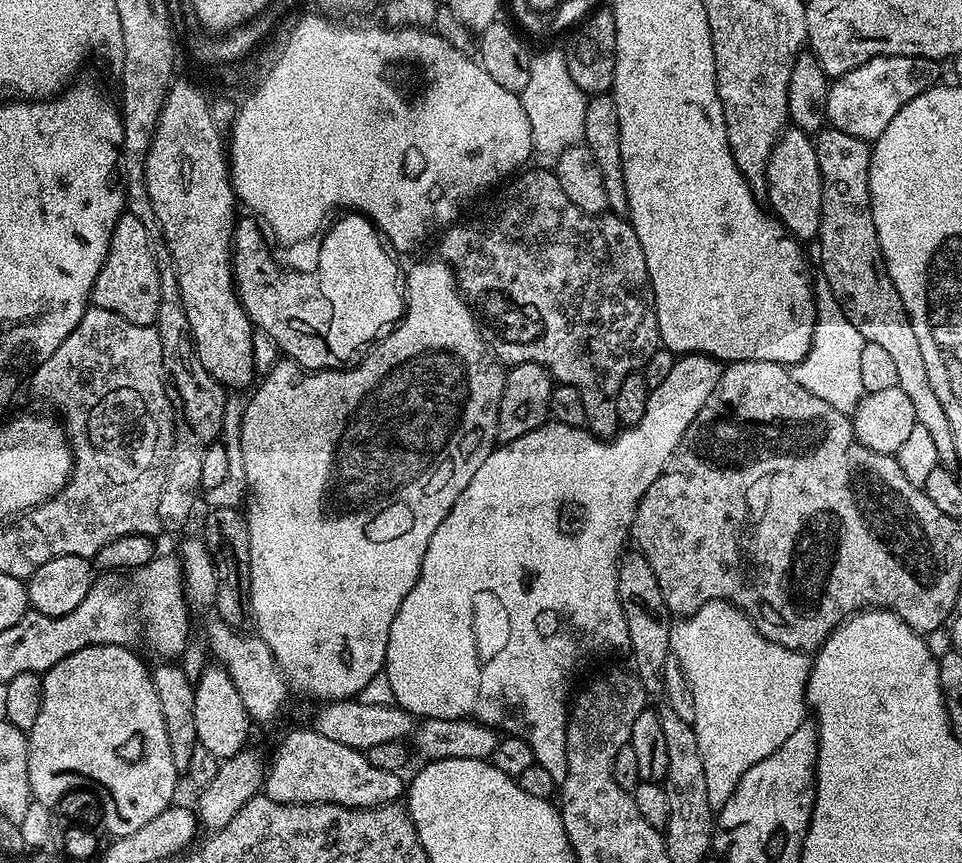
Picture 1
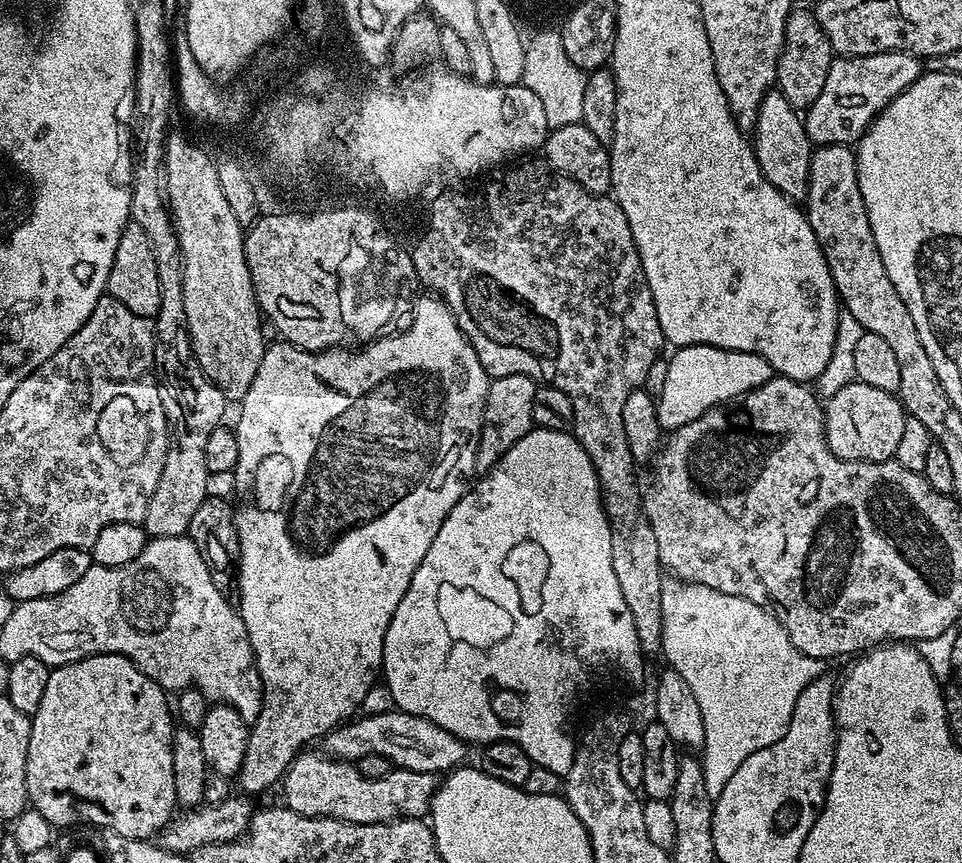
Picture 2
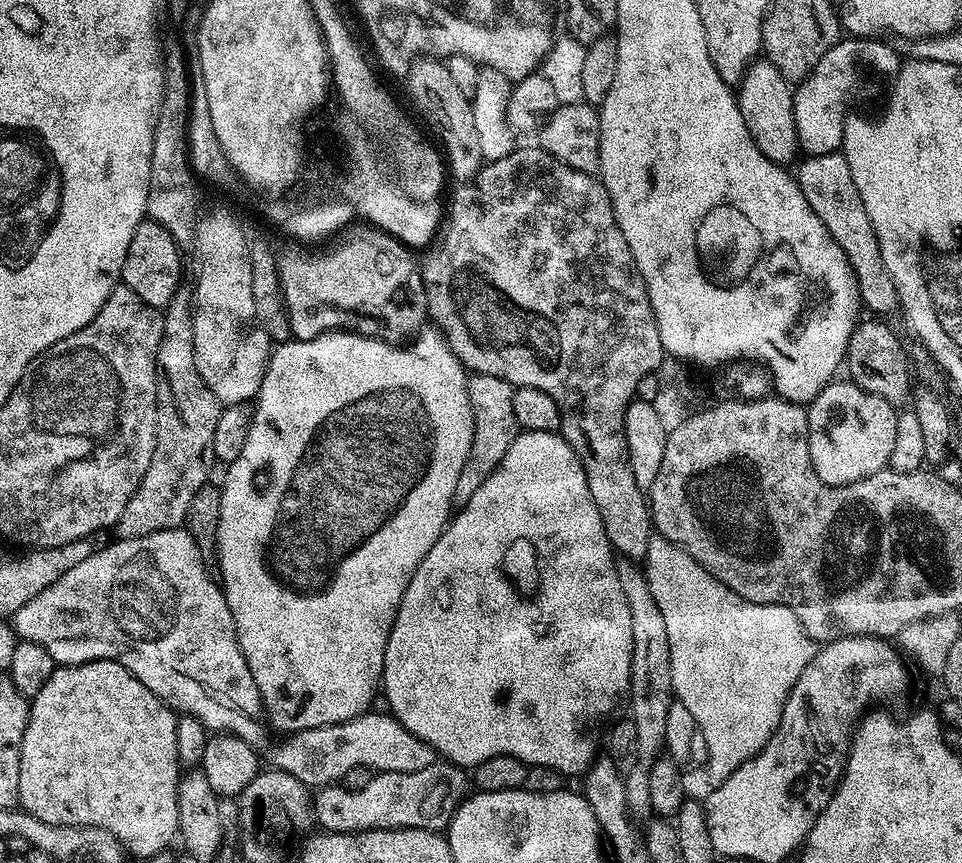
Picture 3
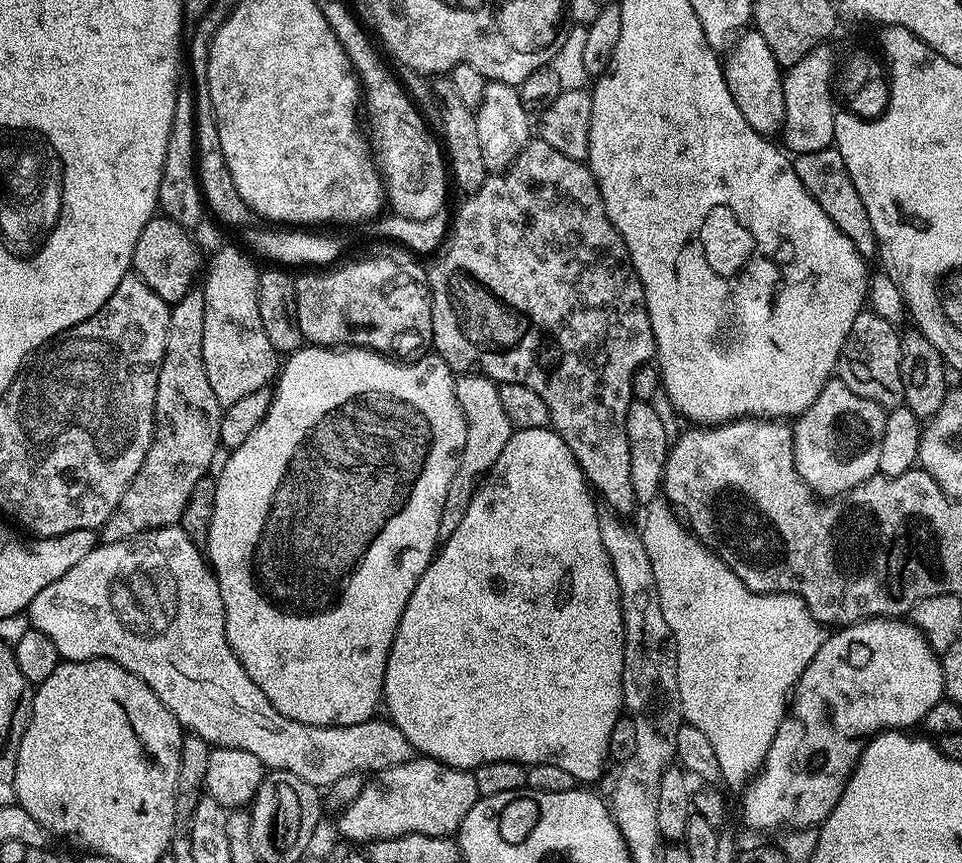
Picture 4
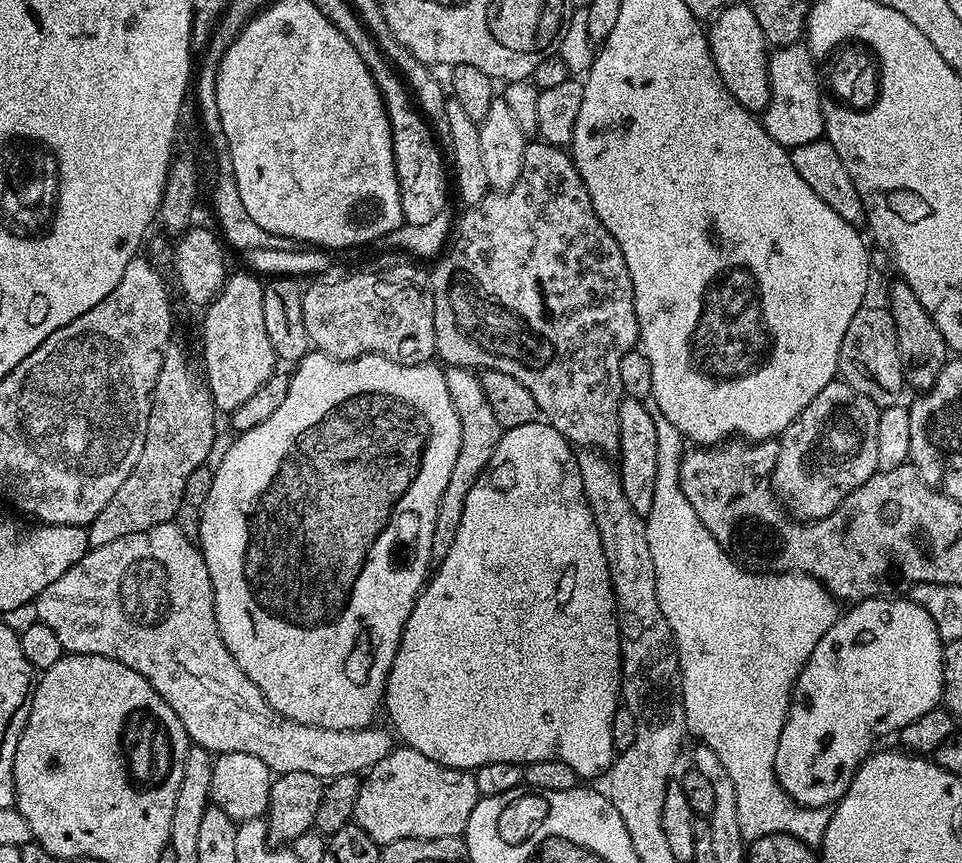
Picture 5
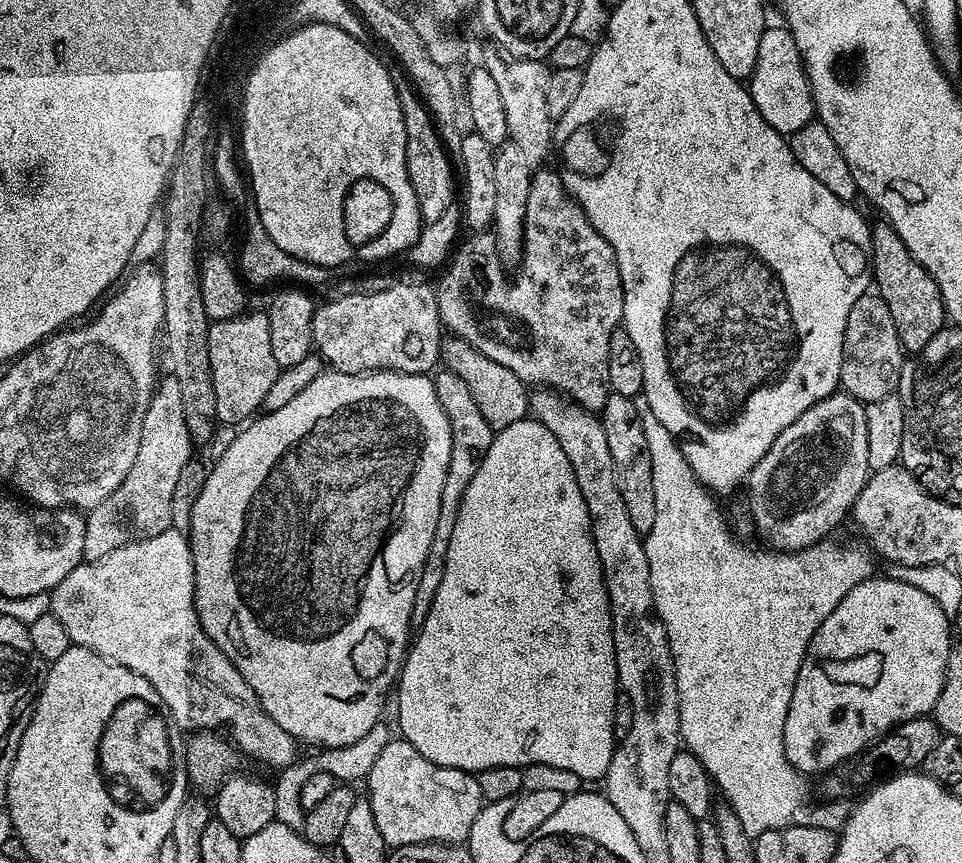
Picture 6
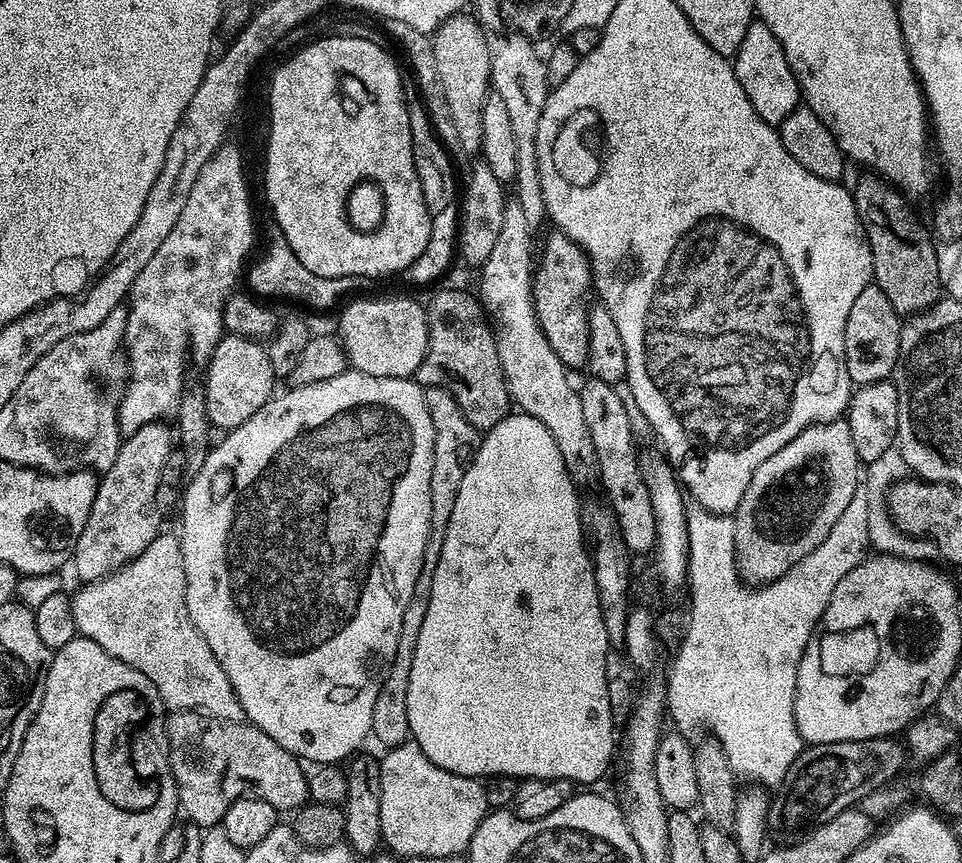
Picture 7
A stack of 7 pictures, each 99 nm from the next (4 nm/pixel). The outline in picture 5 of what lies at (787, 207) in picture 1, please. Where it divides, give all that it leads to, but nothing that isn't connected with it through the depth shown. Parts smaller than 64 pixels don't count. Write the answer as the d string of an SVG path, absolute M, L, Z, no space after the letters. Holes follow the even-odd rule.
M732 2L716 13L711 24L712 32L710 28L707 33L708 48L712 51L712 61L721 82L747 112L763 113L770 102L770 45L762 34L762 26L758 26L758 18L754 18L754 10L747 2Z

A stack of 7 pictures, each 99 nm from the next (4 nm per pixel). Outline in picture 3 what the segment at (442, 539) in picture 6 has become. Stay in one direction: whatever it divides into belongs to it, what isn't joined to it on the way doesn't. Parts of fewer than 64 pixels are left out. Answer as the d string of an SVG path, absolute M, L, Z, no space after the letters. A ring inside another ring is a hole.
M473 375L468 384L470 406L474 410L474 438L470 446L470 454L466 458L466 466L462 466L462 474L458 476L455 503L462 506L490 478L490 474L506 458L506 450L516 441L518 425L514 416L514 396L516 388L510 382L493 376Z

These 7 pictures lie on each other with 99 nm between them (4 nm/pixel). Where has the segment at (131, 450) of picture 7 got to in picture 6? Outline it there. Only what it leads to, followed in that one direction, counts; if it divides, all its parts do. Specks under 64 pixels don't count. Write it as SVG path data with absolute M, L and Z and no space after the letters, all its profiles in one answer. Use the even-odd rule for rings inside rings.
M171 374L165 375L157 383L146 418L142 418L142 442L138 442L138 454L134 457L134 466L122 478L122 486L98 506L94 506L86 516L86 546L84 560L106 558L110 550L126 546L135 540L154 538L172 527L170 506L174 503L174 486L178 486L178 474L182 466L193 459L194 445L190 430L186 430L186 417L182 414L182 397L178 382Z

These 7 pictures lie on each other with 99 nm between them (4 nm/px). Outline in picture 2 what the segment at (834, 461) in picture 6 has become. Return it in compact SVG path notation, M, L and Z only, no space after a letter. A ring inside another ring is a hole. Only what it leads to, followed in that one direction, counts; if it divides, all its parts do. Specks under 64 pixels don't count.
M853 382L827 397L823 410L826 442L838 458L882 462L895 457L906 413L893 393L878 390L878 386Z

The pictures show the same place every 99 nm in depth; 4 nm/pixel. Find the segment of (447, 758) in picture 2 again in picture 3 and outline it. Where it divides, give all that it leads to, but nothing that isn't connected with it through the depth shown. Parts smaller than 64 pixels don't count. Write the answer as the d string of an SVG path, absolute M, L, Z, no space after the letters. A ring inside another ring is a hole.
M373 712L355 716L341 724L310 732L295 732L276 752L275 767L298 778L305 786L327 786L343 781L354 766L370 766L376 772L413 772L437 763L438 753L422 738L410 734L391 714Z

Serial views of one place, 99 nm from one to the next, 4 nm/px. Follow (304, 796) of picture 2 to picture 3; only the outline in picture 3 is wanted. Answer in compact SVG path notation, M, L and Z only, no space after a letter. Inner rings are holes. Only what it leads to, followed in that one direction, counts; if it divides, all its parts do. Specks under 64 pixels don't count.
M437 762L426 766L426 770L376 772L363 790L350 790L339 783L321 787L317 791L320 793L315 793L314 796L314 820L325 832L369 832L372 828L421 828L440 832L447 829L452 815L456 813L461 800L465 799L469 788L469 777L459 764Z

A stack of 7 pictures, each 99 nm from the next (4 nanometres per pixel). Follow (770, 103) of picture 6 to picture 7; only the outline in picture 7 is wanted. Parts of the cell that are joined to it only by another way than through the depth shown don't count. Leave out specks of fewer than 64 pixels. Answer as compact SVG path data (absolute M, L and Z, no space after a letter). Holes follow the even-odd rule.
M753 19L750 30L746 30L742 37L742 46L738 46L732 69L742 90L746 90L746 98L750 98L750 106L758 110L758 118L767 124L778 126L795 108L801 107L800 87L790 70L790 62L786 62L782 42L774 38L770 26L763 24L760 19Z

